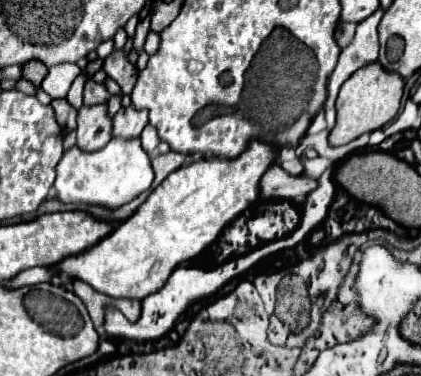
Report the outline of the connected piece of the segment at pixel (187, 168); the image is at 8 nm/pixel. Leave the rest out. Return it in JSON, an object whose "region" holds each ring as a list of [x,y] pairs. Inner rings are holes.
{"region":[[[251,139],[247,149],[235,159],[211,157],[183,165],[111,235],[75,257],[59,261],[55,265],[55,269],[59,269],[57,273],[65,273],[73,281],[85,281],[95,291],[109,297],[143,301],[149,293],[155,293],[165,285],[179,263],[197,257],[239,213],[259,199],[259,181],[277,157],[279,151],[275,147]]]}

